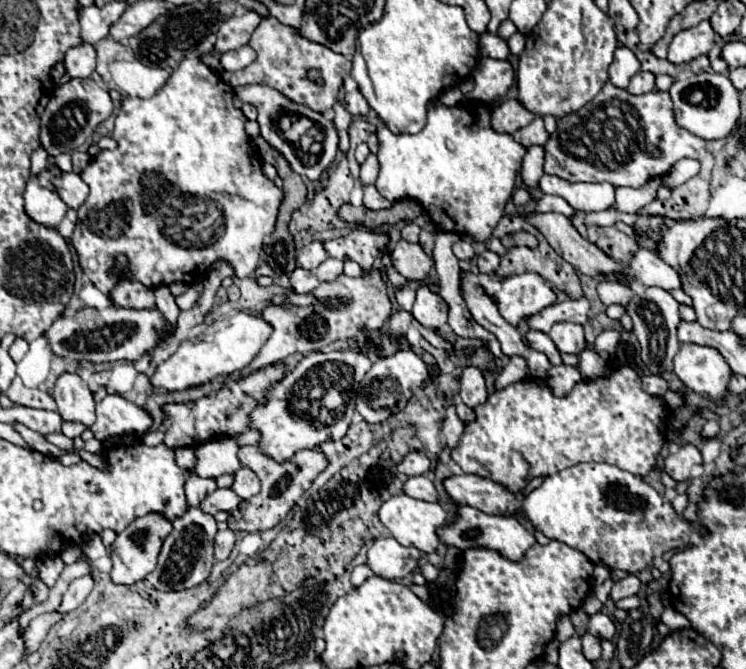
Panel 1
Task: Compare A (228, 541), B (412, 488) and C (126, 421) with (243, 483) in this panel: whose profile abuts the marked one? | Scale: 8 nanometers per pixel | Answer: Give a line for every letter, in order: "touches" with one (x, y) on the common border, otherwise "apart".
A: apart
B: apart
C: apart

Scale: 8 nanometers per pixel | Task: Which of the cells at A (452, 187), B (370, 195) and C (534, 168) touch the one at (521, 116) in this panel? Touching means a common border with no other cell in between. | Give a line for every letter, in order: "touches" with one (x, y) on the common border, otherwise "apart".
A: touches (495, 128)
B: apart
C: apart

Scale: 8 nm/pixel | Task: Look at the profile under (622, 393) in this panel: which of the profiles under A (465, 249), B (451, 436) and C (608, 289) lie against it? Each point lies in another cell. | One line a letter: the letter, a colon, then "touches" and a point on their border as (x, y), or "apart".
A: apart
B: touches (459, 438)
C: apart

